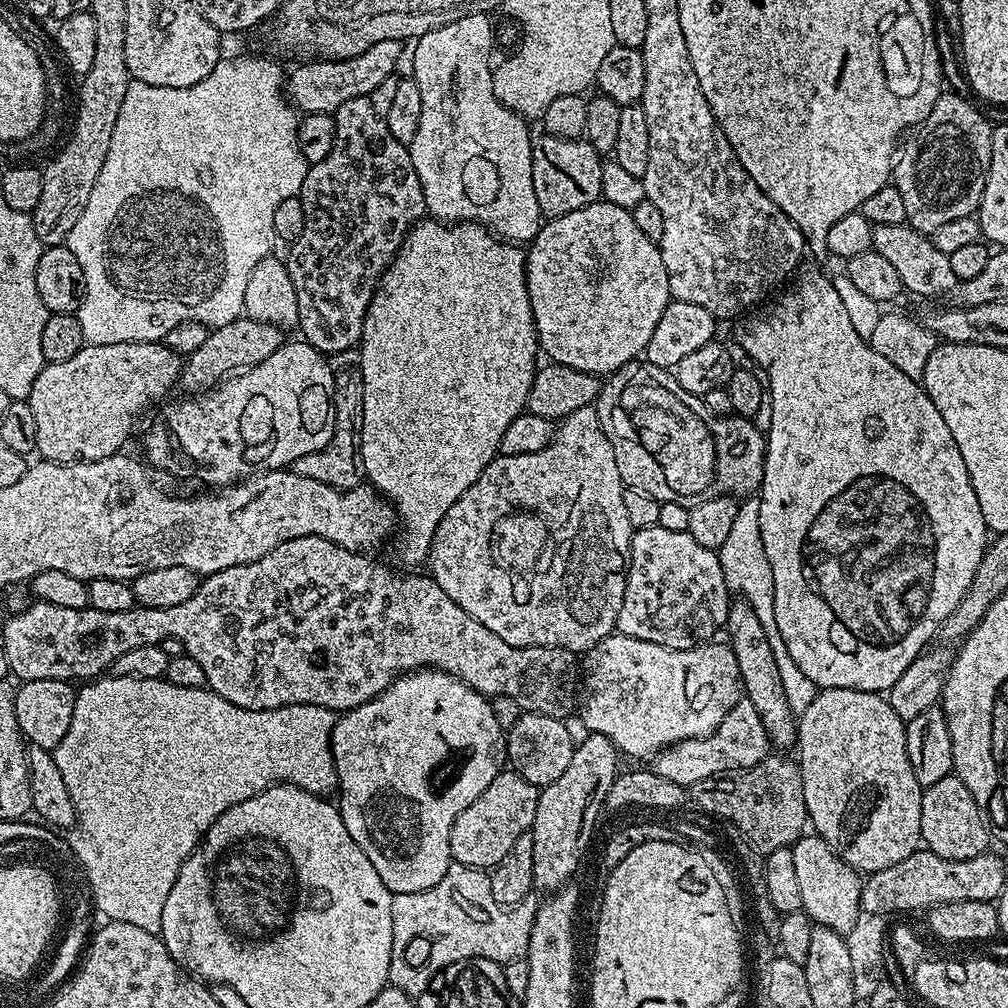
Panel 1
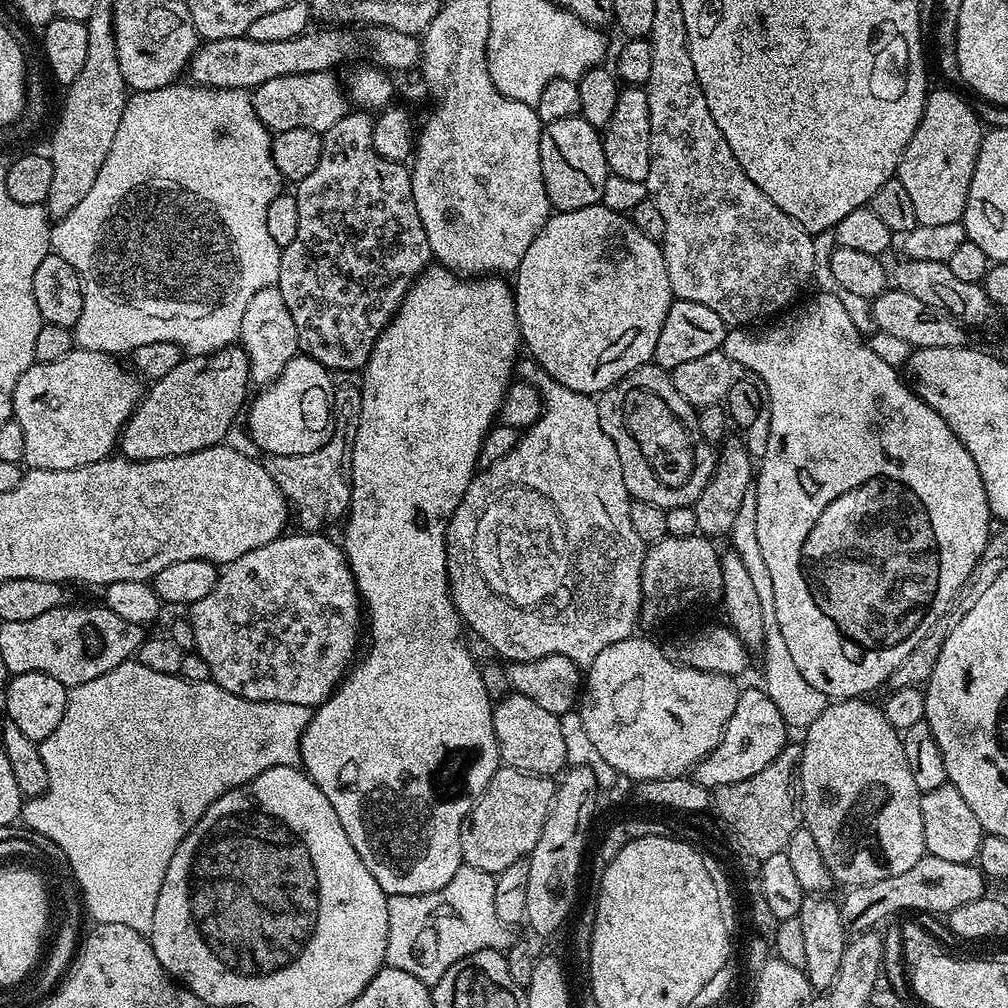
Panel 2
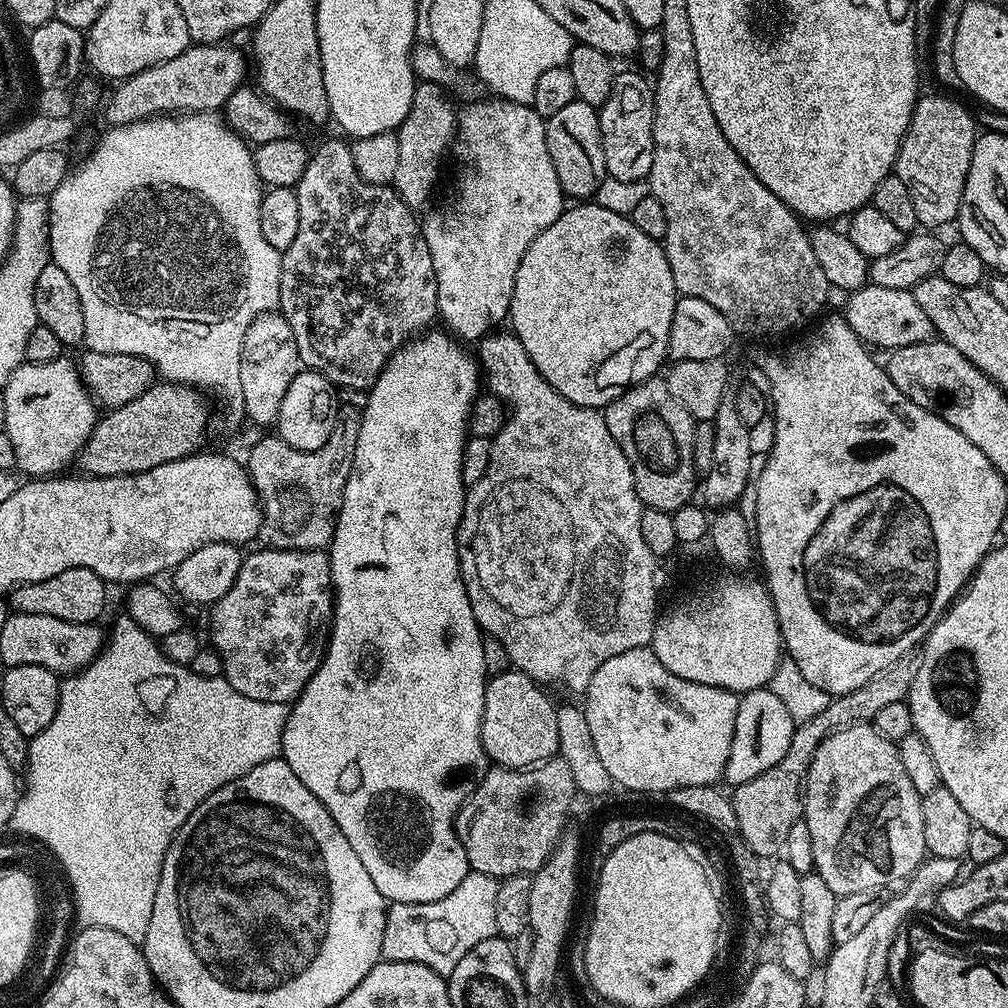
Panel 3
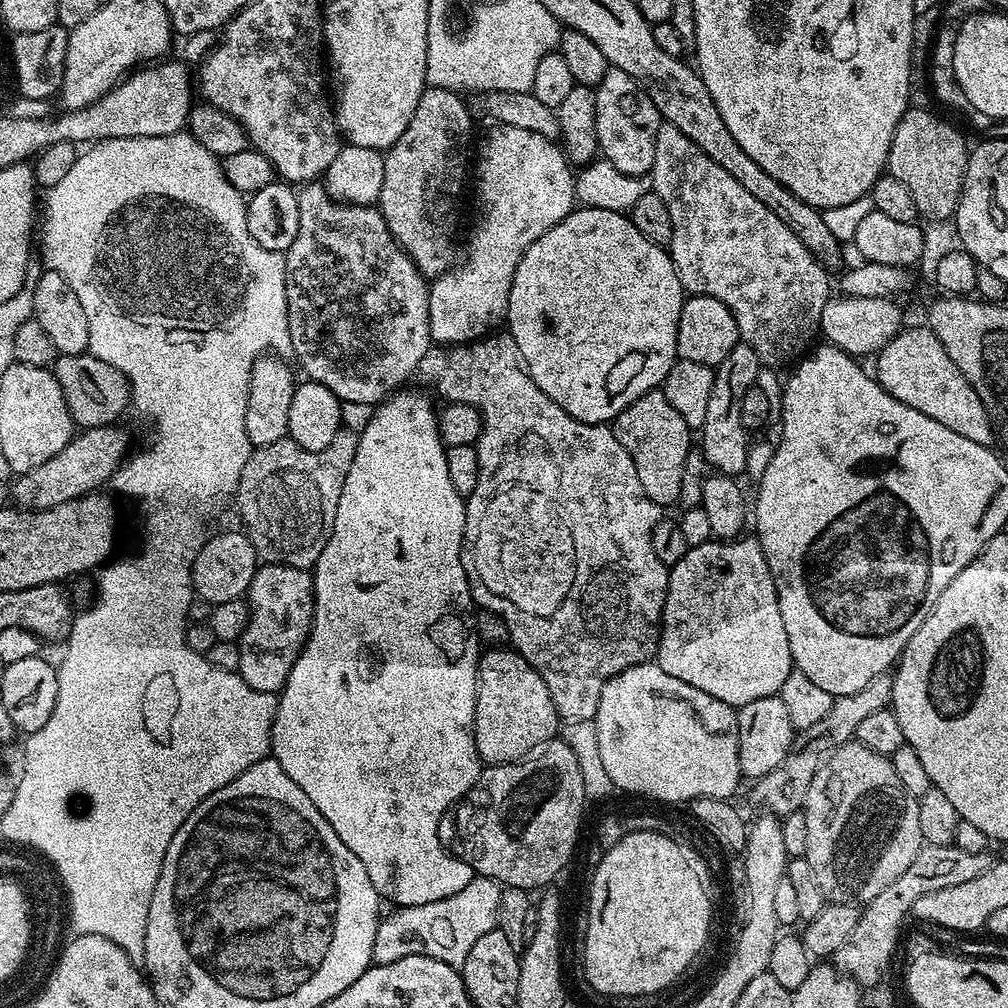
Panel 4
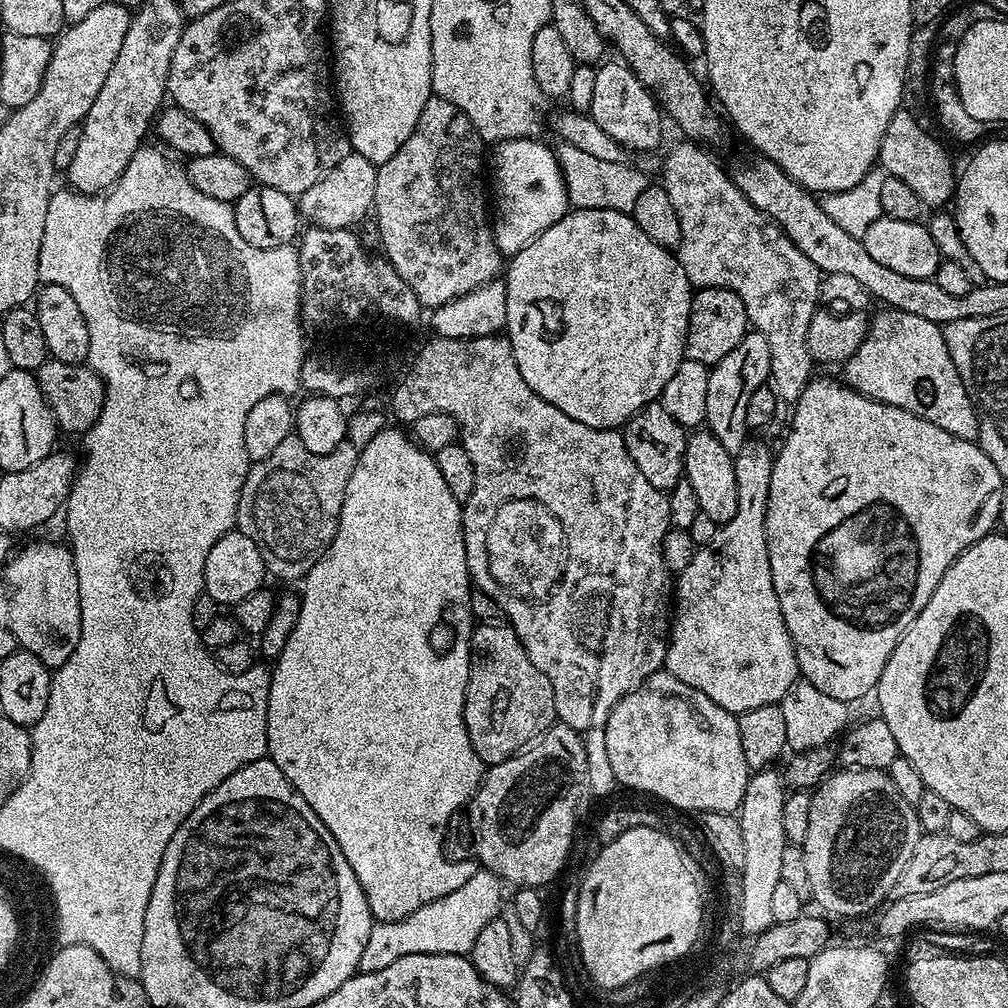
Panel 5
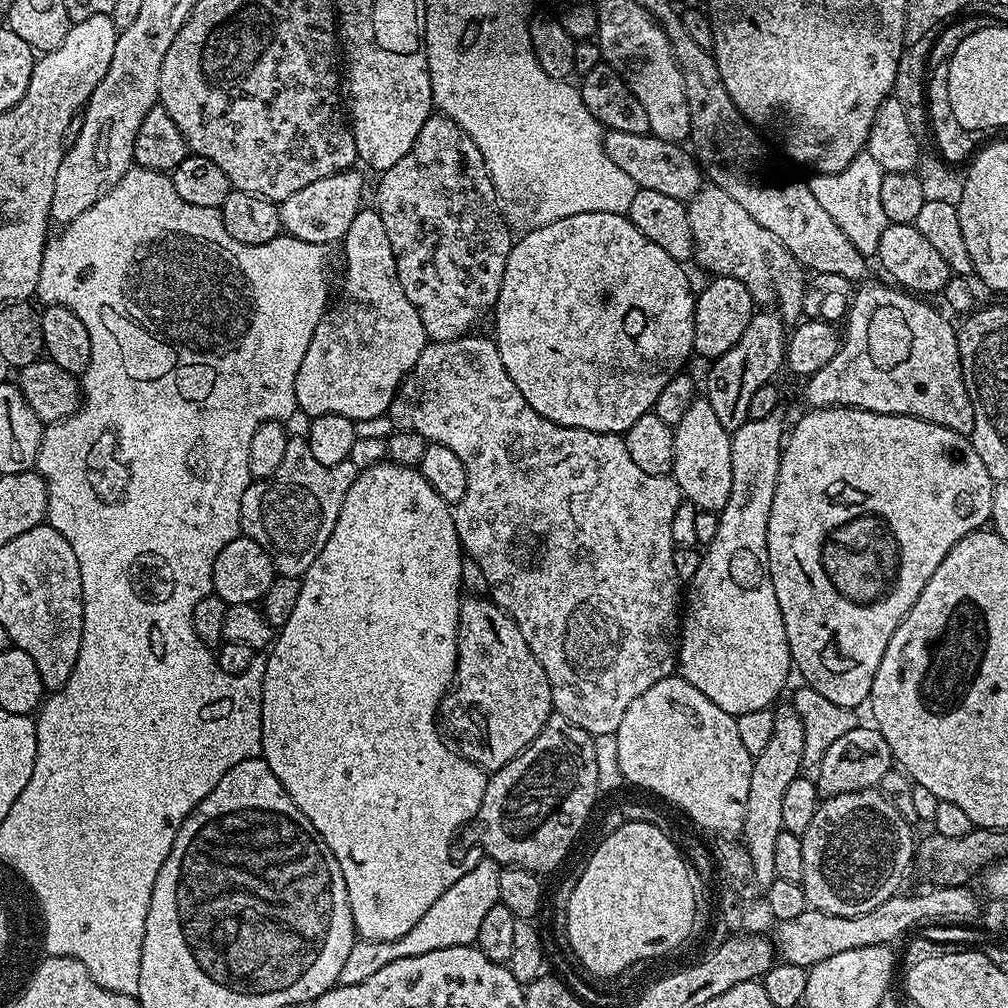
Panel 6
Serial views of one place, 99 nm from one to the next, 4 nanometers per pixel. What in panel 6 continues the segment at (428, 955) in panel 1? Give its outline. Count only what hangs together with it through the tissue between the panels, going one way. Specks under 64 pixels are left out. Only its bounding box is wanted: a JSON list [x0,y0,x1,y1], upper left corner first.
[340,858,501,984]

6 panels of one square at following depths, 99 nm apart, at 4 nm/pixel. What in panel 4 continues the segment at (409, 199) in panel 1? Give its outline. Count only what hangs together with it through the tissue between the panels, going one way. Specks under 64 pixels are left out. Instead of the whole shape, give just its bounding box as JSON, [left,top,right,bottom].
[284,182,434,406]

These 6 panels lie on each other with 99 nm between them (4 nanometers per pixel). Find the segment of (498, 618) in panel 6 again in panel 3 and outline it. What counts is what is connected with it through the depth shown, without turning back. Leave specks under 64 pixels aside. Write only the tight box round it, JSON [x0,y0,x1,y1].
[482,670,559,768]

